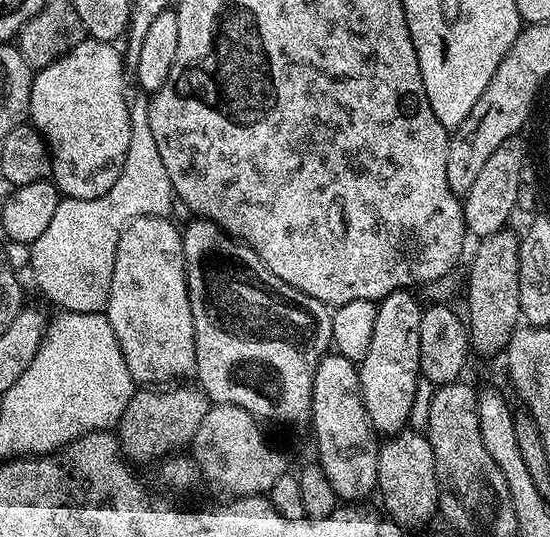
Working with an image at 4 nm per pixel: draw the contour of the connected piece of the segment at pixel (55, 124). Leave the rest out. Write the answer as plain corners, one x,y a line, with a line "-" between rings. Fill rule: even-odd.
85,39
78,43
66,55
59,57
54,63
50,63
45,69
35,70
32,78
32,90
30,91
30,107
28,115
31,124
42,134
44,142
48,144
48,149
52,153
52,176
57,189
64,197
73,197
74,199
98,199
114,187
118,175
122,171
122,163
126,159
126,151
130,151
130,111
128,110
128,93
124,89
124,61
120,58
120,53
116,50
117,46
111,41
93,41

